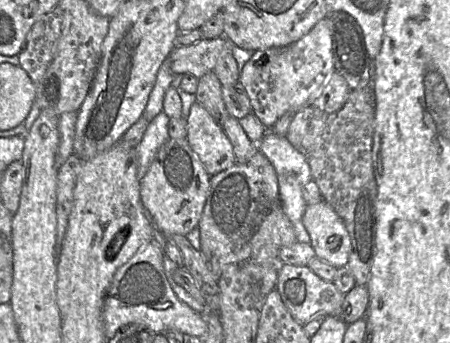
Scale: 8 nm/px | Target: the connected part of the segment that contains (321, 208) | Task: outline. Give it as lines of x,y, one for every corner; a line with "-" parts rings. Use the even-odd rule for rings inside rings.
325,200
307,205
302,218
316,257
336,268
347,266
351,240
347,228

